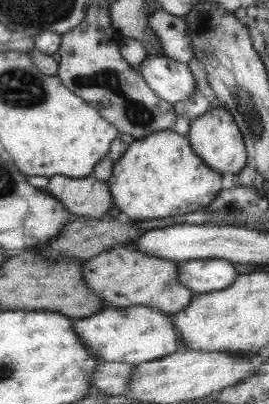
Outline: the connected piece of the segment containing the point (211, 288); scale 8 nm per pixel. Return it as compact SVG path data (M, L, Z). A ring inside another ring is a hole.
M224 258L176 262L178 282L194 294L215 292L232 285L241 269Z

